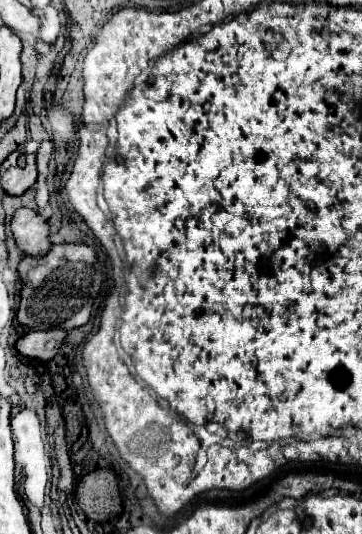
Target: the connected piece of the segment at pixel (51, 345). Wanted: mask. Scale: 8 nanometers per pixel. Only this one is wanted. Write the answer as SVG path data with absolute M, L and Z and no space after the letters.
M63 329L29 331L27 335L23 335L17 341L17 351L25 357L51 361L59 353L65 337L67 337L67 331L63 331Z

